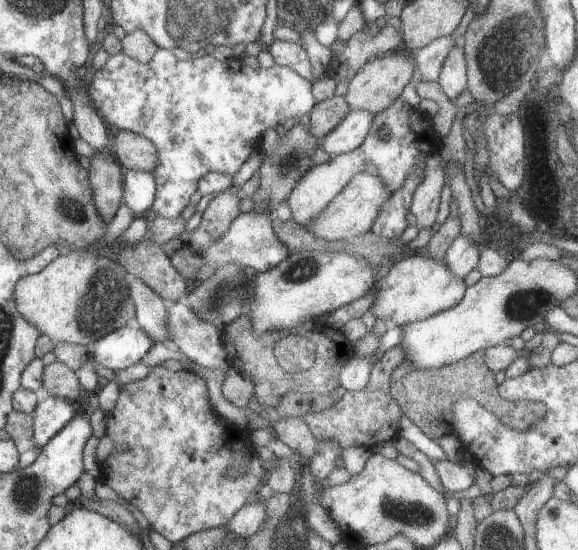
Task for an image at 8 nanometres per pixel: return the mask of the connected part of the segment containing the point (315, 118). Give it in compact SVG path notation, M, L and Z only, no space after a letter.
M334 95L332 98L320 101L310 112L309 133L317 139L326 136L346 118L351 111L343 96Z

